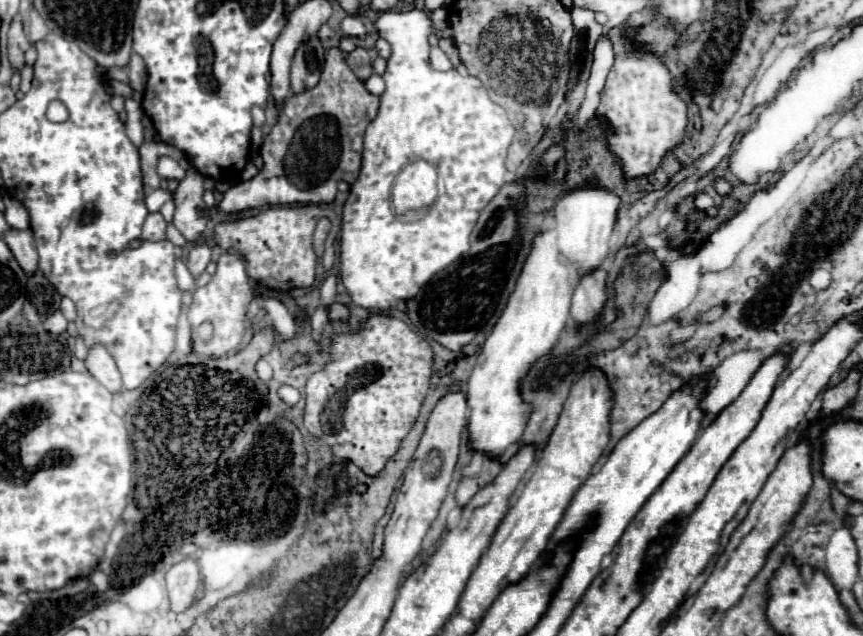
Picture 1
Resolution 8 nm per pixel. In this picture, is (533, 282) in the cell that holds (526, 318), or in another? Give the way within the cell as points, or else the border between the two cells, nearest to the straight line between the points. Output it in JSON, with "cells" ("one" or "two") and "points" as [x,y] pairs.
{"cells":"one","points":[[526,309]]}

